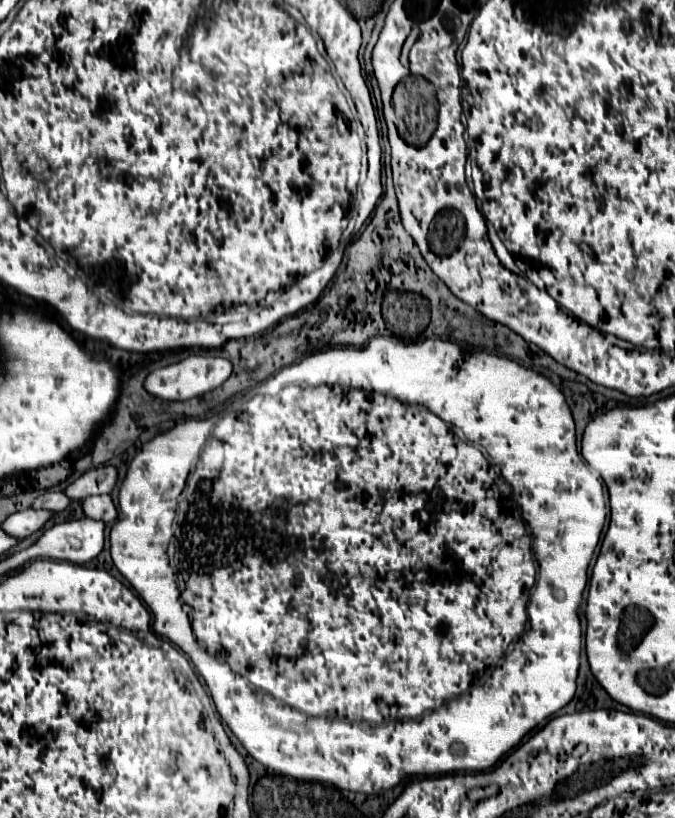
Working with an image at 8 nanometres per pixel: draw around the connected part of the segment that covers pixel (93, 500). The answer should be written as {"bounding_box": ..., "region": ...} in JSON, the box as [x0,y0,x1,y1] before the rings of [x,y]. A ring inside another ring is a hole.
{"bounding_box":[82,495,118,523],"region":[[[94,495],[94,497],[86,497],[82,503],[82,509],[86,513],[86,517],[90,519],[98,519],[104,523],[116,521],[118,511],[114,507],[114,501],[110,495]]]}

